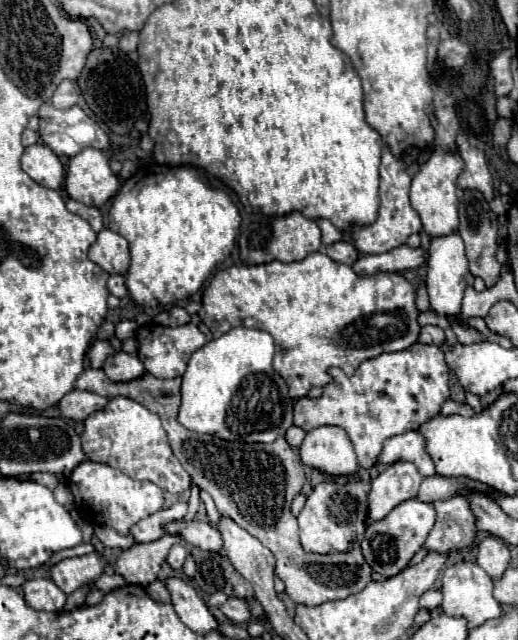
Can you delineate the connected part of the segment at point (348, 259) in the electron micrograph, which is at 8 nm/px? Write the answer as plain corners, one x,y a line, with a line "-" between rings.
341,240
341,242
327,246
325,254
329,258
333,258
335,262
343,262
343,264
349,264
349,266
355,264
355,260
361,256
361,252
355,248
355,244
351,240

